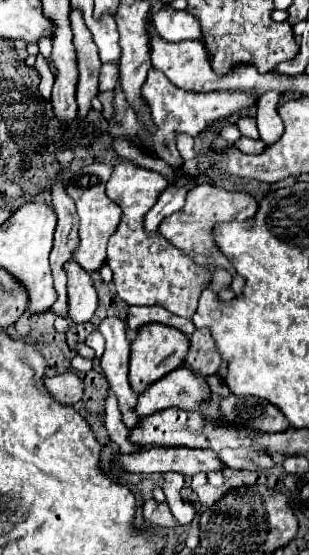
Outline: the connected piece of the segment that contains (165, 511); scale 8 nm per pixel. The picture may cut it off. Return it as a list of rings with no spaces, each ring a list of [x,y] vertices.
[[[147,500],[143,504],[143,520],[149,522],[151,526],[161,526],[161,528],[173,528],[177,526],[175,518],[171,516],[167,504],[157,504],[155,500]]]

